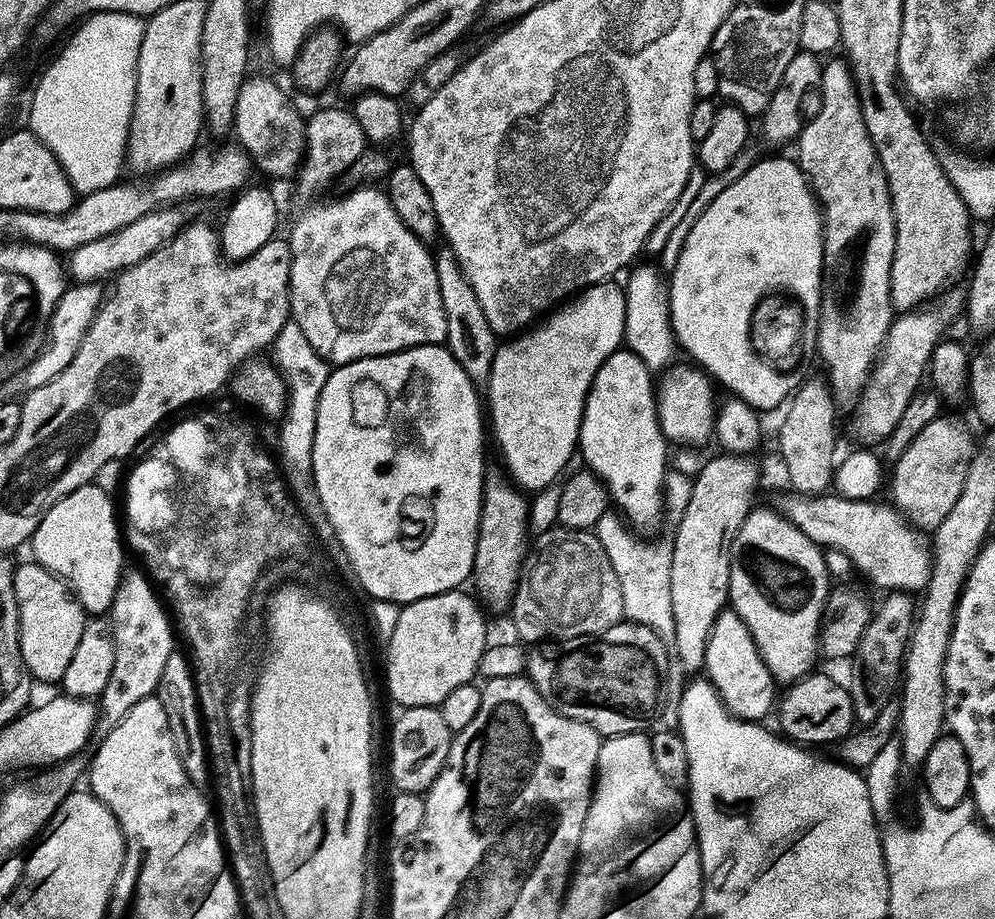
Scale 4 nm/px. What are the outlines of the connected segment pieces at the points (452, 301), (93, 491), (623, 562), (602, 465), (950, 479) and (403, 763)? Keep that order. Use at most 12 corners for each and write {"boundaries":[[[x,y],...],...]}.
{"boundaries":[[[451,251],[436,252],[447,347],[474,382],[498,337]],[[66,494],[30,541],[35,563],[104,614],[125,567],[111,498]],[[613,512],[595,521],[624,617],[675,641],[671,539],[640,540]],[[617,350],[580,420],[579,455],[638,518],[669,467],[654,376]],[[937,418],[906,446],[895,507],[921,530],[950,514],[974,443]],[[439,707],[404,708],[388,768],[399,791],[424,794],[454,733]]]}

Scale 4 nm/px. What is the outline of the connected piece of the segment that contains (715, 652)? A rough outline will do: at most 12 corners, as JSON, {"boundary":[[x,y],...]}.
{"boundary":[[716,616],[703,671],[735,719],[778,696],[746,622]]}

